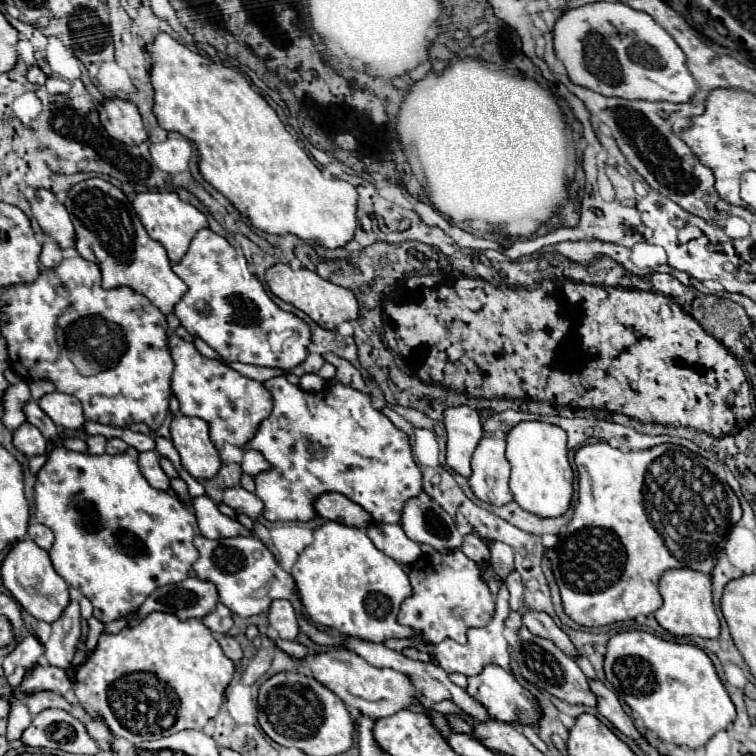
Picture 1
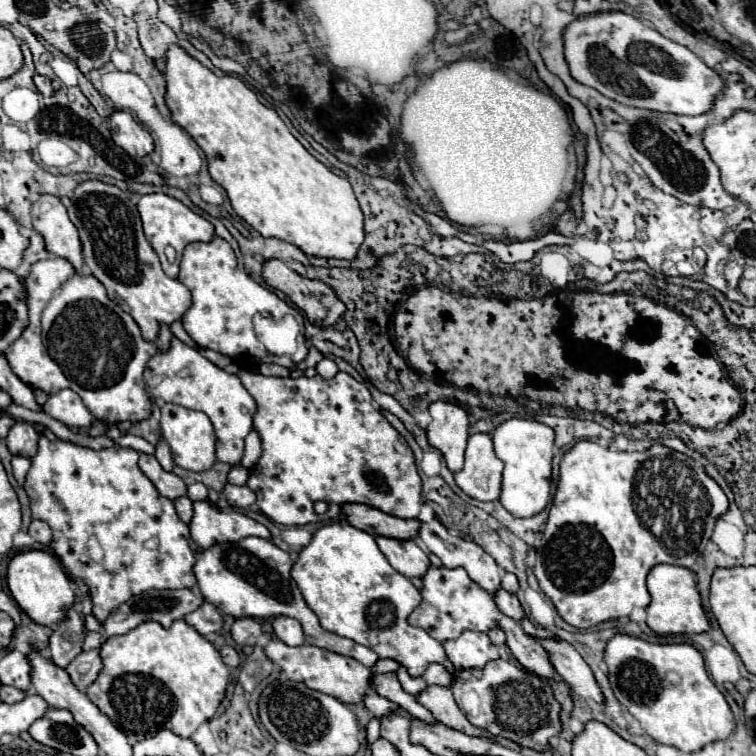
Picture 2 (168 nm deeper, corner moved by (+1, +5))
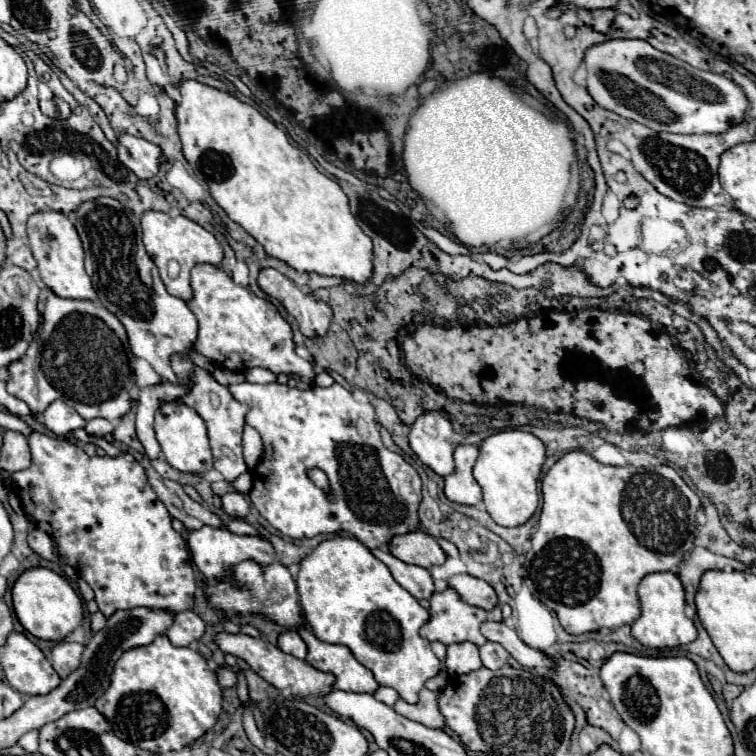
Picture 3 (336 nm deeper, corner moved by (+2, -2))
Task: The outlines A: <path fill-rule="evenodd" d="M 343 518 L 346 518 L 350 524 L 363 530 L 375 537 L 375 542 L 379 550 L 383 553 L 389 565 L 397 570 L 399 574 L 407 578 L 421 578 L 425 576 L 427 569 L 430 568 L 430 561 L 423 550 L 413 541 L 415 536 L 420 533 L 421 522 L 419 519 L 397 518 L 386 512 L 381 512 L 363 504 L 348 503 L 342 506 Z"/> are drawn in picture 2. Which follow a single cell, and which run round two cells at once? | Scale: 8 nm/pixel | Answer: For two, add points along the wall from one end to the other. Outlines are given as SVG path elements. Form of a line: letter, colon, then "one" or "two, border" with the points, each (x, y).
A: two, border (375, 537), (384, 536), (392, 537), (395, 540), (412, 541)

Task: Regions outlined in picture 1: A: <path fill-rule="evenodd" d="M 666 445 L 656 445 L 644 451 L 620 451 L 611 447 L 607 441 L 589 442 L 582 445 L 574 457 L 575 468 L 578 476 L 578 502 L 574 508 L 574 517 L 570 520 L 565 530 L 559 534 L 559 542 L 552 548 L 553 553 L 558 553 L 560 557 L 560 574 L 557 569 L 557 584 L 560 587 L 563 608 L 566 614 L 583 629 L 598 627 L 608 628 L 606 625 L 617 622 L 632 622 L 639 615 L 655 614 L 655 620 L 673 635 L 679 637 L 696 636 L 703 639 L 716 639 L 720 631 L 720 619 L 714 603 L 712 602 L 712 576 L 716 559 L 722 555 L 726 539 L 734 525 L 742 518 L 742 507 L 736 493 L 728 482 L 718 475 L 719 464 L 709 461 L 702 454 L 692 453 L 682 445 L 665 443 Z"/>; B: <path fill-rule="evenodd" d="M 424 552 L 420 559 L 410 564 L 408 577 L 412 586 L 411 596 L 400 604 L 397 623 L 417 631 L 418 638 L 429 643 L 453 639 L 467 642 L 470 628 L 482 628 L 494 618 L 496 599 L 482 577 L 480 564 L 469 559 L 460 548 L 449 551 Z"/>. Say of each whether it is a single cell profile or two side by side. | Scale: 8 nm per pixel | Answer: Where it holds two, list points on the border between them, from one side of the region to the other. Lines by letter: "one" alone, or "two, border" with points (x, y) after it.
A: two, border (710, 574), (687, 566), (668, 570), (658, 580), (658, 592), (663, 602), (655, 614)
B: one

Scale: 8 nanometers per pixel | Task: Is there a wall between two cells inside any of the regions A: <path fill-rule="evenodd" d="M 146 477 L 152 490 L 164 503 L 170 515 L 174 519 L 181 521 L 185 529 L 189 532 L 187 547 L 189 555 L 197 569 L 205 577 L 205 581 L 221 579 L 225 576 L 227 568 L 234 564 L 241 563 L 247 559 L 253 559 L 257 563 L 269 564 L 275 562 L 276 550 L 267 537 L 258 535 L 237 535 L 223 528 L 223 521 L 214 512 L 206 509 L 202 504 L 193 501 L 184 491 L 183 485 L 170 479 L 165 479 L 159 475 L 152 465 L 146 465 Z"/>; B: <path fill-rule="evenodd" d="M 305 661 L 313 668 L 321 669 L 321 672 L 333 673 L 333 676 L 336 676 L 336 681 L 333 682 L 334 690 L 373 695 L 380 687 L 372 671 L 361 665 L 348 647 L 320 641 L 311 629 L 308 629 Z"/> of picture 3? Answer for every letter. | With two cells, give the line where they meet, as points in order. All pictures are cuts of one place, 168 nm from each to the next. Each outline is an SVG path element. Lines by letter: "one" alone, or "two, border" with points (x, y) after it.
A: two, border (222, 528), (204, 524), (188, 531)
B: one

